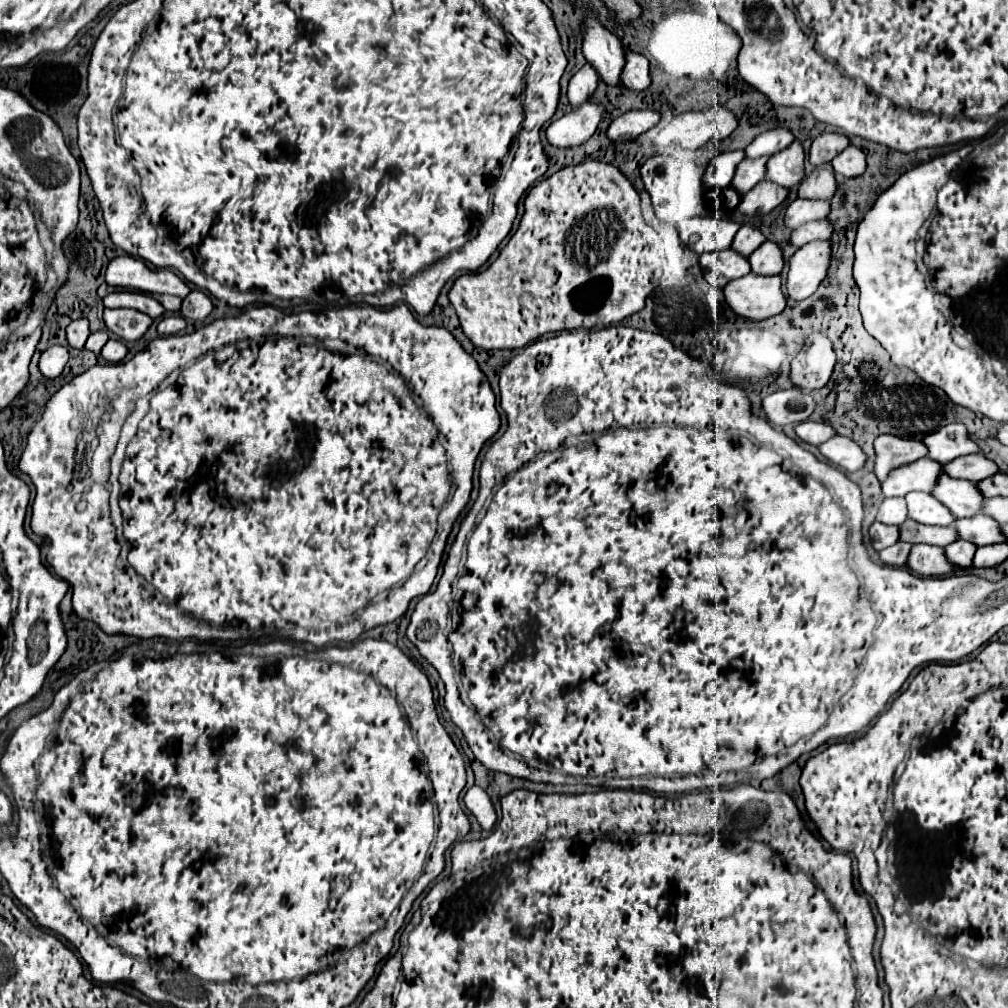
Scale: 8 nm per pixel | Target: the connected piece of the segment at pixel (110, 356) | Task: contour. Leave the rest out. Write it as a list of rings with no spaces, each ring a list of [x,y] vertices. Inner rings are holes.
[[[107,341],[105,347],[101,349],[101,357],[109,363],[119,363],[123,361],[125,355],[127,355],[127,347],[121,341]]]

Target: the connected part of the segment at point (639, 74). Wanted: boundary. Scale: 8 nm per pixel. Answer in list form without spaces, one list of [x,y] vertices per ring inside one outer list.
[[[625,51],[625,67],[621,73],[621,83],[633,91],[645,91],[651,83],[649,61],[641,53]]]

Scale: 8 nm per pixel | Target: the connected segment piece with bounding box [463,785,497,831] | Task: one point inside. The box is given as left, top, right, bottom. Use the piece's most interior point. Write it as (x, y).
(477, 801)

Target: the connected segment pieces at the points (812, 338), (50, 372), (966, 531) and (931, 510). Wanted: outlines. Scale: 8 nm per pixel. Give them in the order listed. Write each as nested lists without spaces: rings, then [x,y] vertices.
[[[811,333],[809,335],[809,345],[805,345],[791,363],[791,379],[793,379],[795,387],[799,387],[803,391],[815,391],[815,389],[821,389],[821,387],[827,385],[827,381],[833,373],[833,367],[835,367],[833,343],[823,333]]]
[[[53,345],[53,347],[49,347],[47,351],[41,353],[39,369],[41,369],[41,373],[43,373],[45,377],[55,379],[55,377],[61,375],[63,367],[67,365],[67,361],[69,361],[69,351],[67,351],[67,347],[63,347],[63,345]]]
[[[975,515],[971,519],[957,519],[955,527],[959,529],[959,537],[967,539],[975,545],[993,545],[993,543],[1003,543],[1003,531],[1001,525],[991,519],[989,515]]]
[[[909,493],[907,497],[909,519],[923,525],[951,525],[955,521],[953,513],[941,503],[935,501],[929,493]]]

